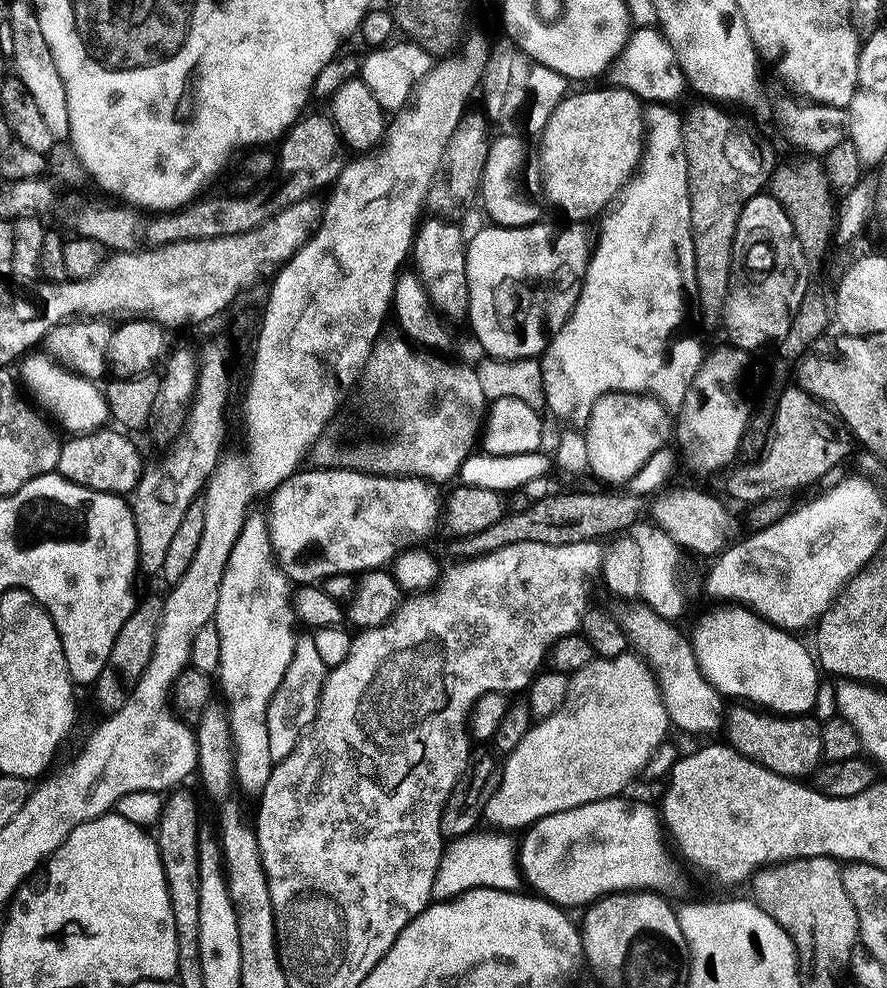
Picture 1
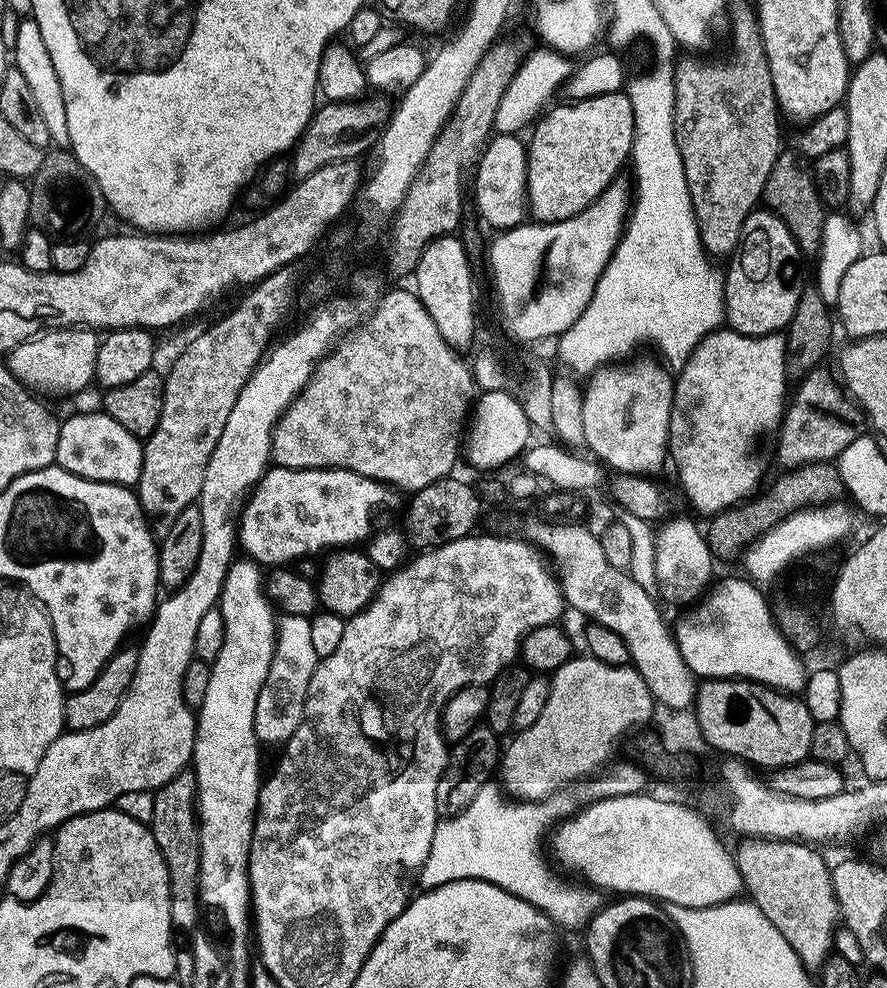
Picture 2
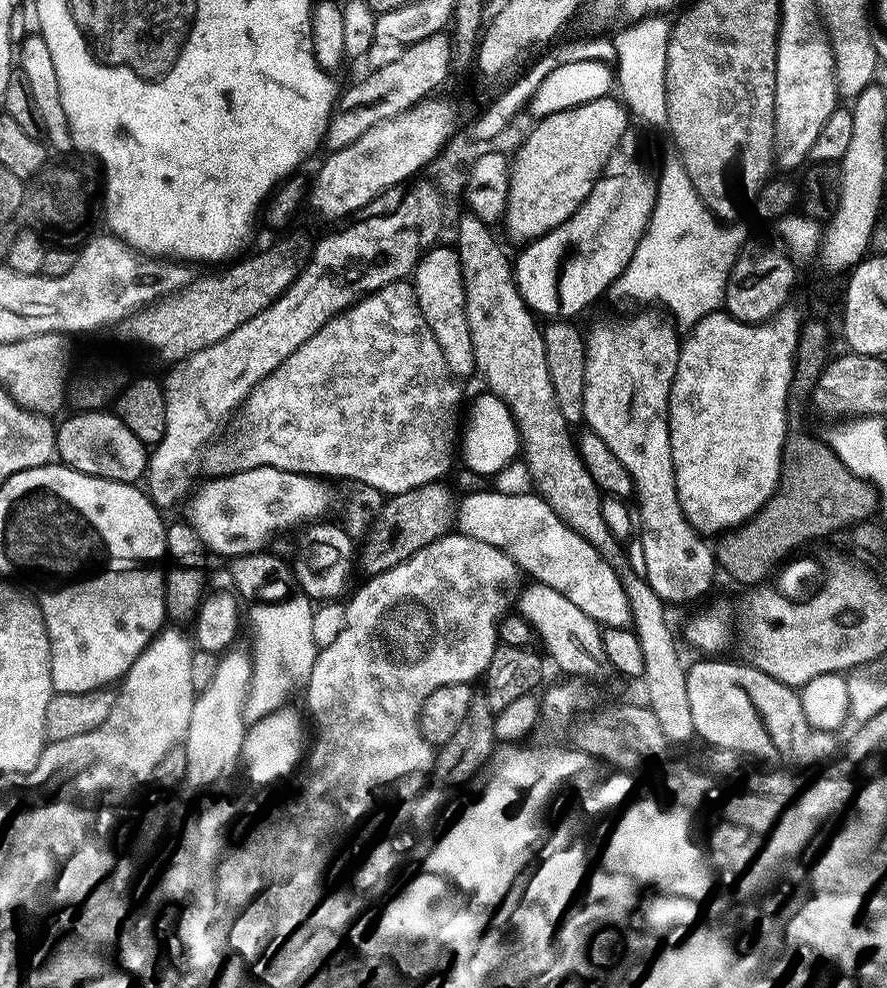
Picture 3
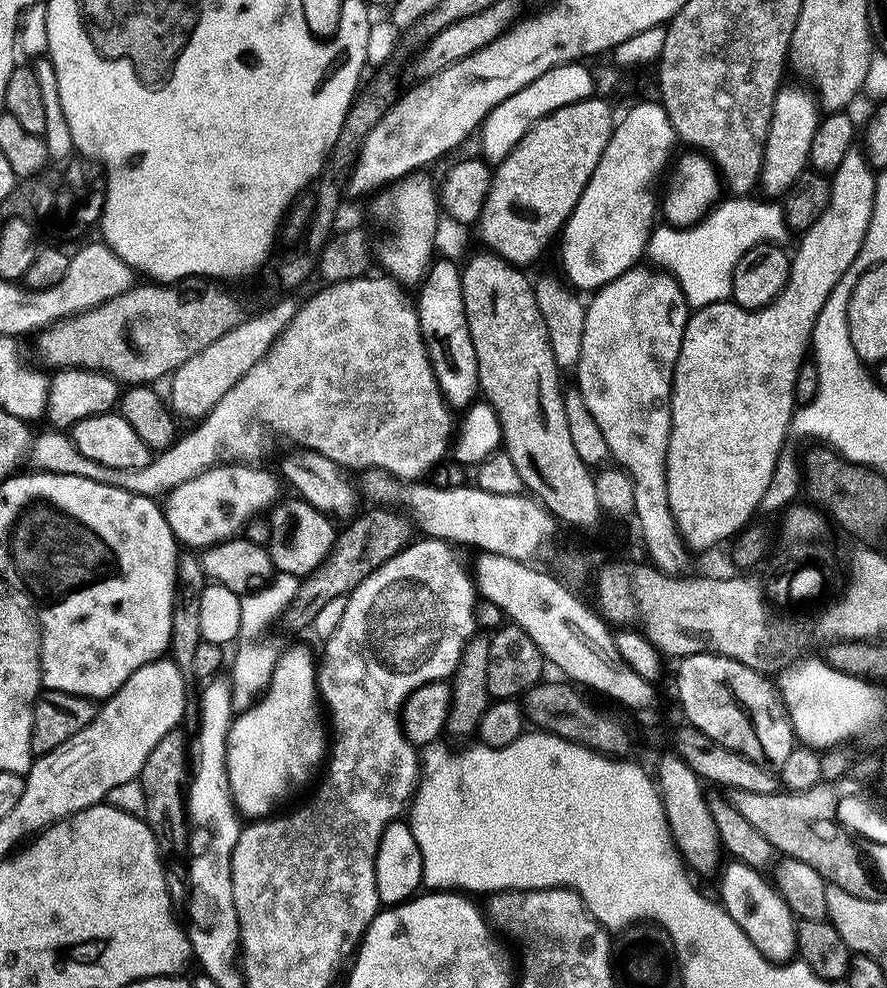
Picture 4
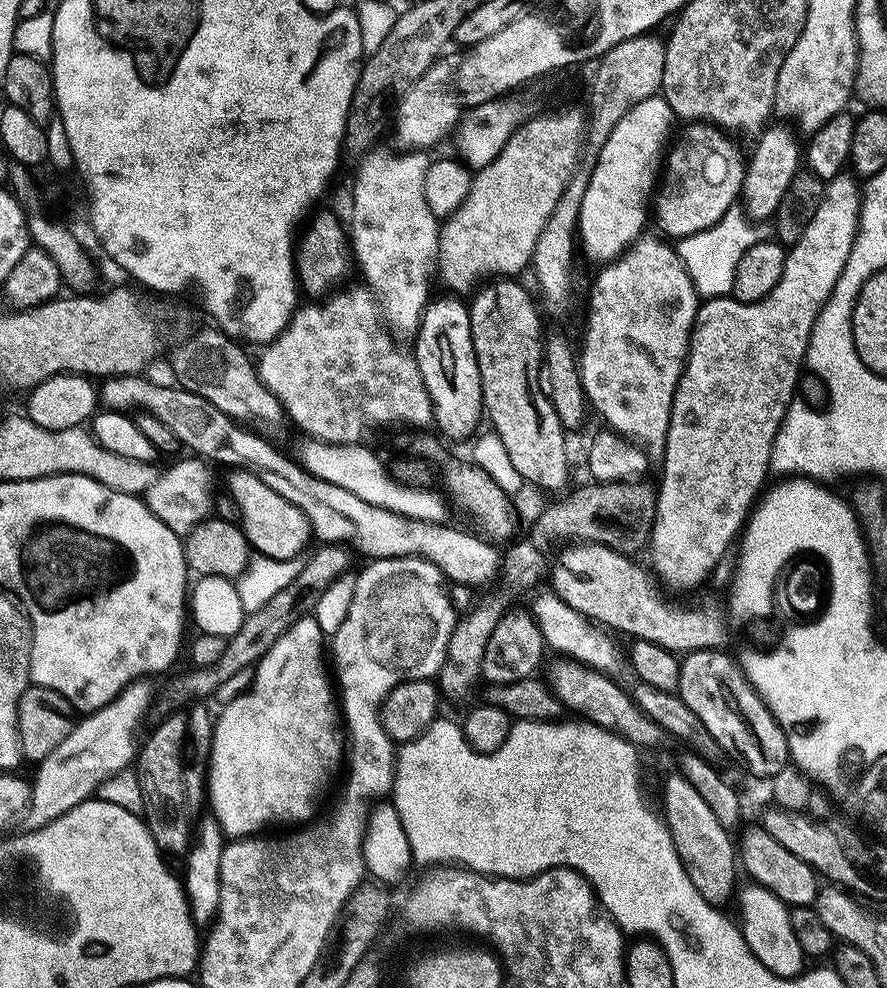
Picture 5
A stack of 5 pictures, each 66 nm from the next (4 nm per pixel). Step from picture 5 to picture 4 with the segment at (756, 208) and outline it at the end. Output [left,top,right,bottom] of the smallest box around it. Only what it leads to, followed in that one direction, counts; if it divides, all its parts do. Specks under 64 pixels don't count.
[759,87,822,198]

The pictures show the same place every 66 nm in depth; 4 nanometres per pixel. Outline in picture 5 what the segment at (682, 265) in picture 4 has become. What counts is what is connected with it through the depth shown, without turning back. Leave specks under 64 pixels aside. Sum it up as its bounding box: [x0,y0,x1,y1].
[678,207,762,298]

